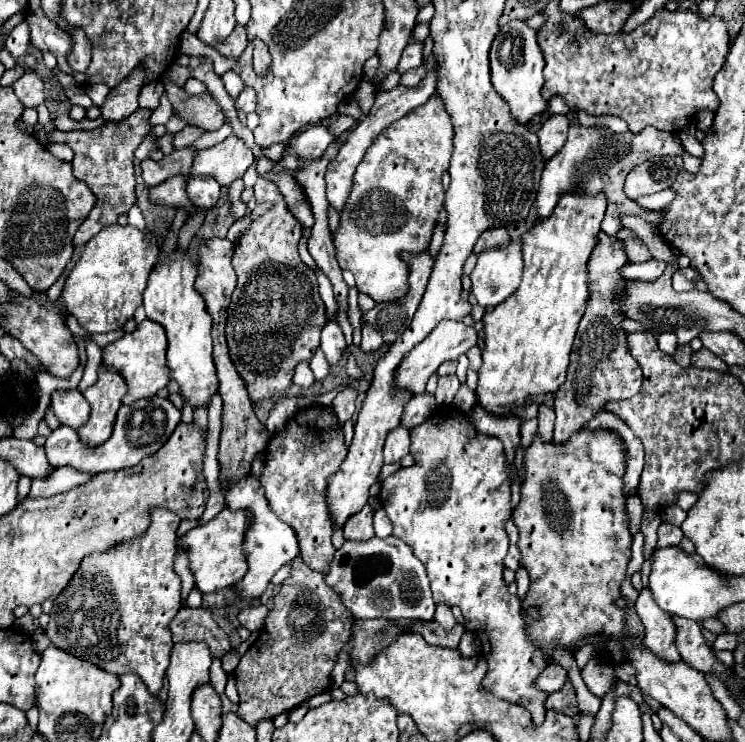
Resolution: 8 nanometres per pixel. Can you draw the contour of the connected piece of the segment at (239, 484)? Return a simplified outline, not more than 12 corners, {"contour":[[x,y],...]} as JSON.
{"contour":[[251,472],[227,484],[227,508],[251,514],[243,550],[249,570],[231,606],[263,596],[299,556],[295,530],[269,508]]}

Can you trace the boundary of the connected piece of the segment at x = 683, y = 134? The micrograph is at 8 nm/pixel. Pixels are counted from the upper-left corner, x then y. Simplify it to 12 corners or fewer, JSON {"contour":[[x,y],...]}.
{"contour":[[689,122],[679,132],[687,152],[702,158],[704,150],[694,136],[695,124]]}

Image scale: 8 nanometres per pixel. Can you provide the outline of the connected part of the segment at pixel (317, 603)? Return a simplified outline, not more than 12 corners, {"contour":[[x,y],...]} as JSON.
{"contour":[[301,558],[237,666],[249,726],[331,686],[351,612]]}

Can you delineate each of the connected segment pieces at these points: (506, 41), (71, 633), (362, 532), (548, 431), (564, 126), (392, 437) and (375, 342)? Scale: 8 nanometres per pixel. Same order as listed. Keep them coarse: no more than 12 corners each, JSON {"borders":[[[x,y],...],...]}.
{"borders":[[[523,20],[491,46],[491,84],[519,124],[545,112],[543,52]],[[175,512],[87,554],[51,644],[159,694],[181,608]],[[367,504],[343,526],[347,540],[373,538],[373,508]],[[539,406],[539,436],[553,442],[555,412]],[[549,116],[539,128],[539,148],[553,158],[567,140],[567,116]],[[397,426],[385,440],[385,462],[409,454],[409,430]],[[363,328],[363,352],[377,352],[383,344],[381,332]]]}

